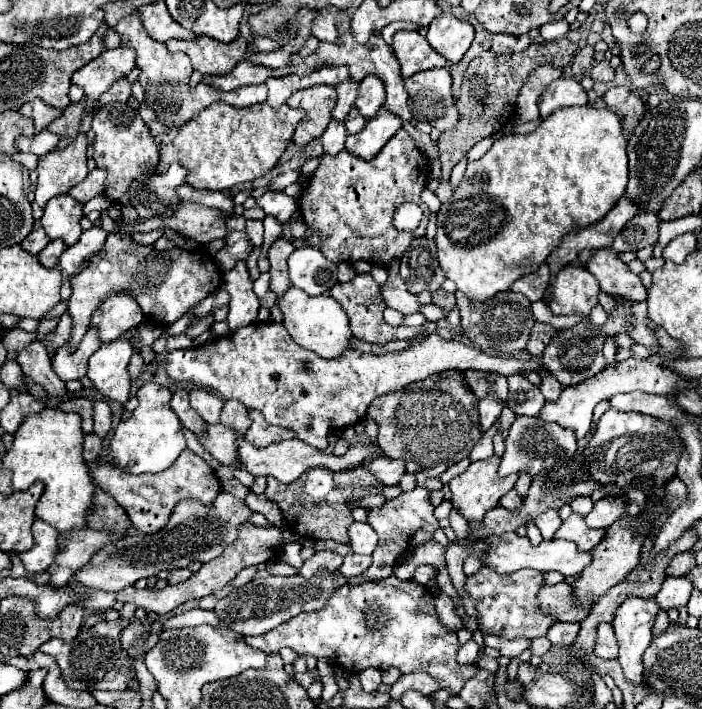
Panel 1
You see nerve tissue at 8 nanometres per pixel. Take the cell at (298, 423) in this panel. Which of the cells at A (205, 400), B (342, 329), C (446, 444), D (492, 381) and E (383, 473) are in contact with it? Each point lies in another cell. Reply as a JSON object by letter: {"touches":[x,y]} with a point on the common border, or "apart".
{"A":{"touches":[209,392]},"B":{"touches":[308,348]},"C":{"touches":[409,385]},"D":{"touches":[487,370]},"E":"apart"}

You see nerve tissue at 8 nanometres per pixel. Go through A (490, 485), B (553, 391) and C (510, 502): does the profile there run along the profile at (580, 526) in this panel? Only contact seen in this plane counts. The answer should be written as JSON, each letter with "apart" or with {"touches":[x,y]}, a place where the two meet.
{"A":"apart","B":"apart","C":"apart"}

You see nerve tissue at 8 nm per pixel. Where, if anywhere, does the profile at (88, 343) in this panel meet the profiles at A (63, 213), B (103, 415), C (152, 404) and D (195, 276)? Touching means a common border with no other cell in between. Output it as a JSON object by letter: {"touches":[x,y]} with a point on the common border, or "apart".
{"A":"apart","B":"apart","C":"apart","D":{"touches":[79,342]}}

